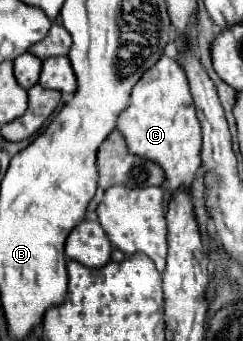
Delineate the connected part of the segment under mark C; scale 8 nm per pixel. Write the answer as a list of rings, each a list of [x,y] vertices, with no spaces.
[[[163,56],[153,68],[149,68],[141,80],[135,84],[133,92],[131,92],[131,100],[129,106],[119,114],[117,120],[117,130],[123,134],[129,150],[137,156],[143,158],[151,158],[153,162],[157,162],[167,176],[167,192],[165,192],[165,200],[169,200],[171,192],[175,192],[181,184],[185,184],[189,188],[193,174],[199,168],[201,162],[201,126],[199,120],[195,116],[195,104],[191,102],[191,92],[187,90],[187,74],[183,74],[183,68],[179,66],[177,60]]]

